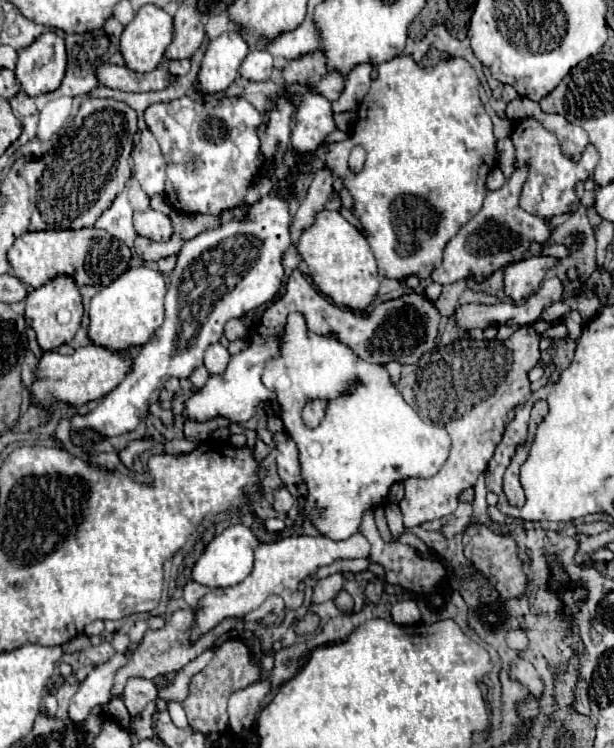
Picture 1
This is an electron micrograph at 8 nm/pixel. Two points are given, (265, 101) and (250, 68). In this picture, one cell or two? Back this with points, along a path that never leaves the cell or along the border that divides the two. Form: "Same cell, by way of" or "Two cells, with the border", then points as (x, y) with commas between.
Two cells, with the border (238, 75), (241, 75), (243, 78), (246, 78), (247, 80), (254, 81), (267, 81), (273, 79)

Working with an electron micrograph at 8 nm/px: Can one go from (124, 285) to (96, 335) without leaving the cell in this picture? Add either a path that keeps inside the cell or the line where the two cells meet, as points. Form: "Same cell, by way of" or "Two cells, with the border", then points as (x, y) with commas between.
Same cell, by way of (109, 305), (101, 338)

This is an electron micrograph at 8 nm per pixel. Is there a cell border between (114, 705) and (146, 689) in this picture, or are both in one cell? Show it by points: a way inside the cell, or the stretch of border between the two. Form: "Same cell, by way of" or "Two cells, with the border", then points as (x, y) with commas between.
Two cells, with the border (122, 697), (123, 702), (127, 707), (130, 718)

